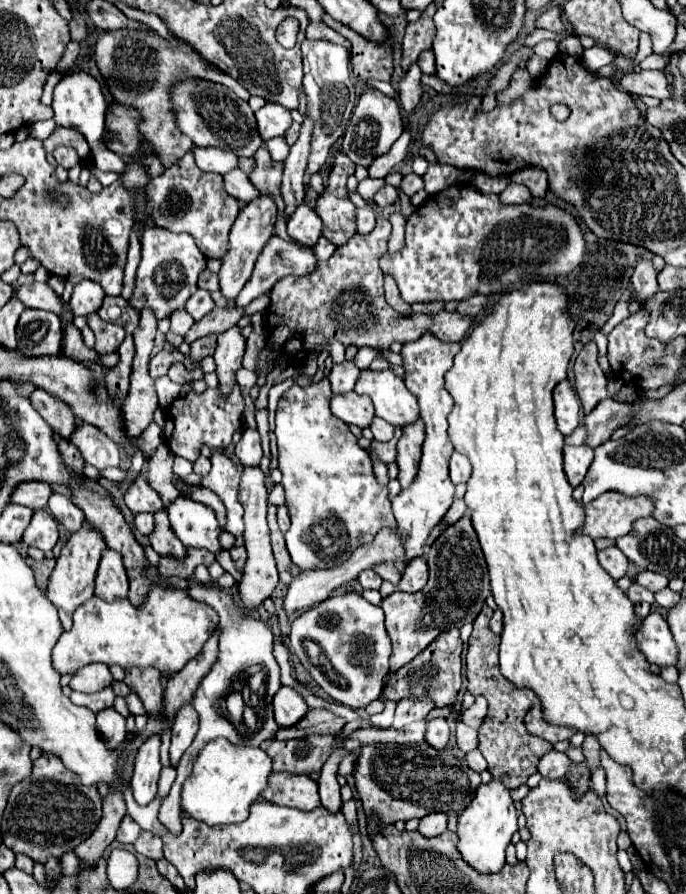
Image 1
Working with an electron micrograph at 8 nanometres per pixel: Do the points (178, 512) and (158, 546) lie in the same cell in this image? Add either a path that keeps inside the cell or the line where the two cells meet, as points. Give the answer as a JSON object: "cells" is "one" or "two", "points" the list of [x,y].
{"cells":"two","points":[[166,510],[168,512],[168,519],[171,528],[173,529],[173,532],[175,532],[177,538],[186,547],[188,547]]}

